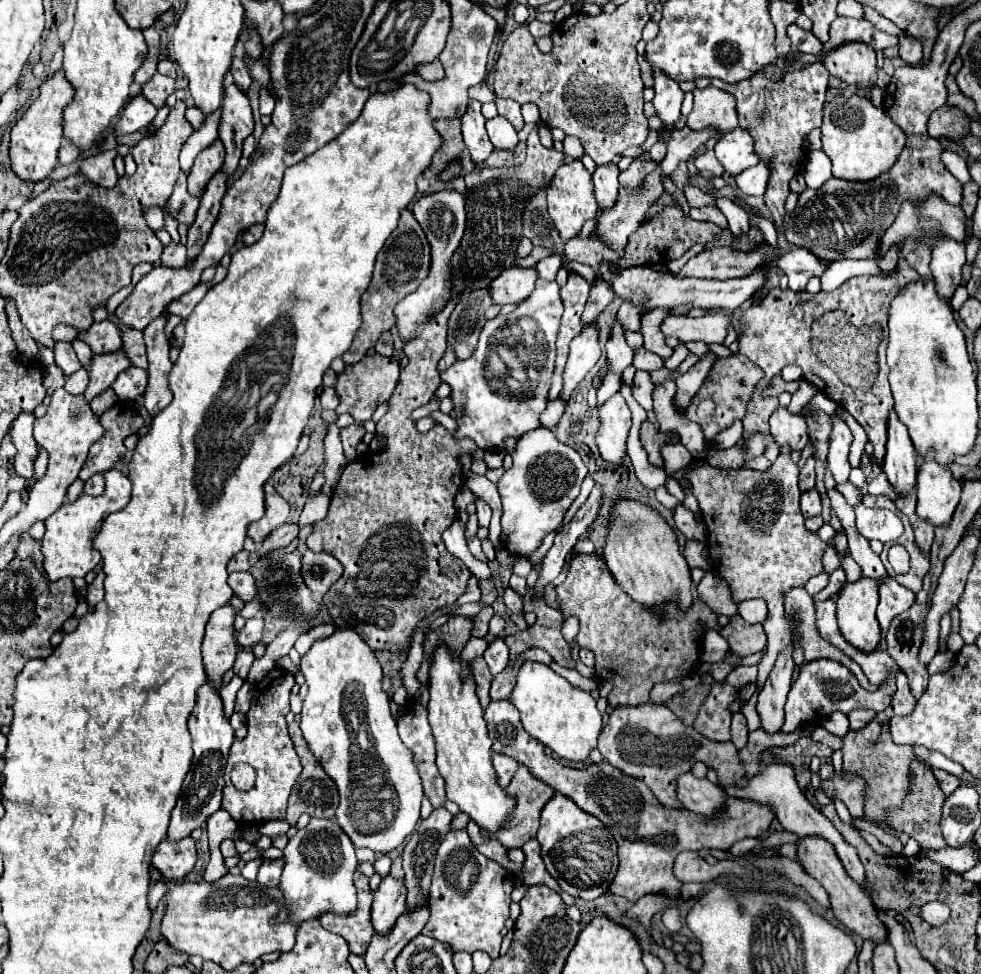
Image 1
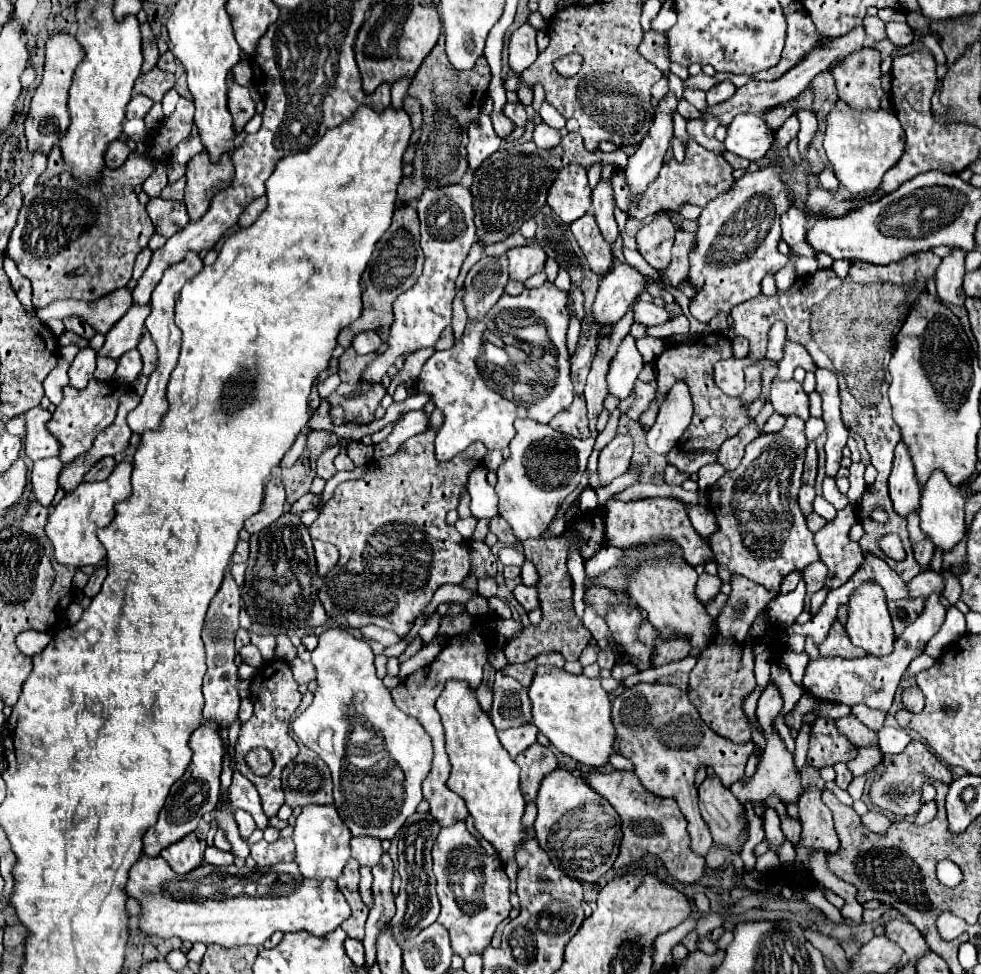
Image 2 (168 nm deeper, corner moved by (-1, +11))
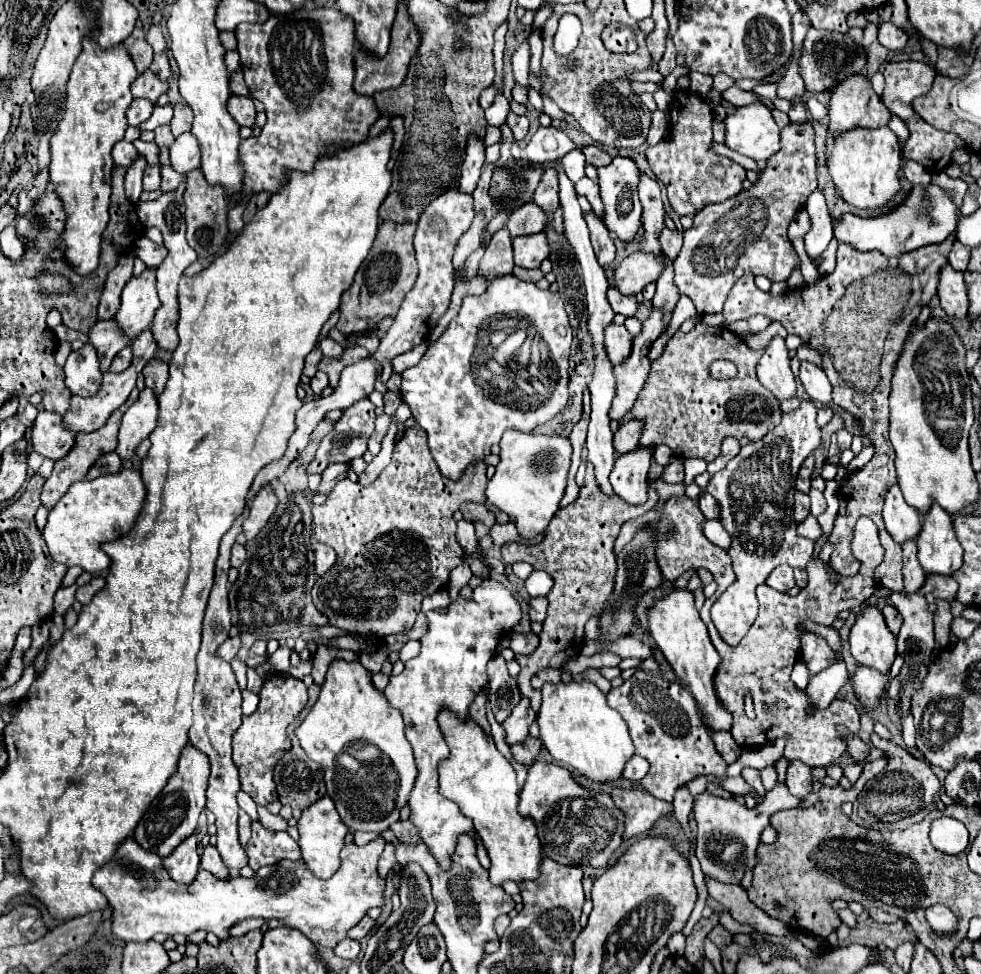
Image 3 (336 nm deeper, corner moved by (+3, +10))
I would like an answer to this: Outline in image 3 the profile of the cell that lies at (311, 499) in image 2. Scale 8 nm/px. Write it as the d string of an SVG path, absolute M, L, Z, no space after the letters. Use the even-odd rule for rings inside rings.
M330 464L330 466L324 470L324 474L322 474L322 482L320 482L316 494L330 494L330 492L334 490L334 486L336 486L342 478L346 478L348 466L350 466L350 464Z

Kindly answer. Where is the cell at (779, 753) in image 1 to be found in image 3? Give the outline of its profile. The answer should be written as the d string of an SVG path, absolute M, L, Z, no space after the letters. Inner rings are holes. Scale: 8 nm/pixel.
M836 726L840 738L846 744L846 754L854 760L854 762L864 762L870 754L870 746L858 736L858 734L850 734L844 726Z

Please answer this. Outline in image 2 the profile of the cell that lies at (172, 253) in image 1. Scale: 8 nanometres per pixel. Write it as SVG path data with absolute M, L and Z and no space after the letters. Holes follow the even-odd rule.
M156 197L156 199L150 199L150 203L146 205L146 211L156 227L156 233L164 237L172 237L188 223L188 215L182 201Z

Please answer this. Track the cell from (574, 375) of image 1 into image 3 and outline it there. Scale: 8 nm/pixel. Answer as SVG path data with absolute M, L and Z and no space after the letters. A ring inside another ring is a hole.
M636 252L624 258L616 268L614 268L614 282L612 286L620 294L634 296L642 292L642 288L650 282L656 282L662 270L662 260L656 260L648 254Z

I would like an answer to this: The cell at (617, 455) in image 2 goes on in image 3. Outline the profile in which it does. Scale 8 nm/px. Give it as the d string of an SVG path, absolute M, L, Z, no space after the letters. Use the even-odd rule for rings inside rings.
M630 420L626 424L622 424L618 428L618 432L614 434L614 450L616 456L628 454L638 446L638 438L640 438L640 430L642 430L642 422Z

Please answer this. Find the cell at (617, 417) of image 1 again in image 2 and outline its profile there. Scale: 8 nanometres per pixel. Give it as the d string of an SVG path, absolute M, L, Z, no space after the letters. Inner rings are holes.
M632 335L624 337L624 341L620 341L620 349L616 351L616 357L612 357L612 365L606 375L608 391L620 399L626 399L632 393L634 381L642 371L642 367L644 361L640 351L636 349L636 339Z

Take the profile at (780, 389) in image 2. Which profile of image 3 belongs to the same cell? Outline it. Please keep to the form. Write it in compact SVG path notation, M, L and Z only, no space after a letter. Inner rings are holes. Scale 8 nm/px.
M774 338L770 342L770 346L766 348L756 366L756 374L762 386L768 388L774 394L774 398L778 398L780 402L796 396L796 380L790 370L784 338Z

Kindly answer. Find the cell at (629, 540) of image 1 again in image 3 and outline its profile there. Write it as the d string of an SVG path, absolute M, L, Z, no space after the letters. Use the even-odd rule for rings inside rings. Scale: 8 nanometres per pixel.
M672 588L670 594L656 598L654 604L648 608L648 630L656 646L662 650L664 658L676 670L682 684L694 694L704 722L712 730L730 730L732 716L720 706L712 686L712 678L716 666L720 664L720 656L716 654L716 648L710 642L706 624L702 622L698 610L694 608L694 594L688 588Z

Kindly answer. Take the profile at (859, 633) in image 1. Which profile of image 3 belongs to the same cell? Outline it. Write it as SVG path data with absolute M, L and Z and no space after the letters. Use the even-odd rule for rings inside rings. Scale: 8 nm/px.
M864 604L850 630L850 648L858 664L890 670L896 658L896 636L888 630L884 616L876 604Z

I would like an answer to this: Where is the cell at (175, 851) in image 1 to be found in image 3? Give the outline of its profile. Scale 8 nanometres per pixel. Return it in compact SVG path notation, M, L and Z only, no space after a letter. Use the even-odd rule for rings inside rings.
M188 836L180 846L176 846L172 854L162 858L162 866L176 882L192 882L192 878L196 878L198 864L200 856L198 856L196 836Z

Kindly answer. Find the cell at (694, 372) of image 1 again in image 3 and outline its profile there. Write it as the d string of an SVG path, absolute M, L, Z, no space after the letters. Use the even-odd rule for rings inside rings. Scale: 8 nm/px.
M638 446L636 450L620 456L610 474L614 494L630 504L642 504L648 490L648 468L654 456L654 446Z

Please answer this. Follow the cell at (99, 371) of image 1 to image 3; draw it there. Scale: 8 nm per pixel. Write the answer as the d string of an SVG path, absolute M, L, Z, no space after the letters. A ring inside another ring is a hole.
M144 270L140 276L132 278L122 292L122 306L114 320L126 338L134 340L152 322L152 314L160 306L156 294L154 270Z

